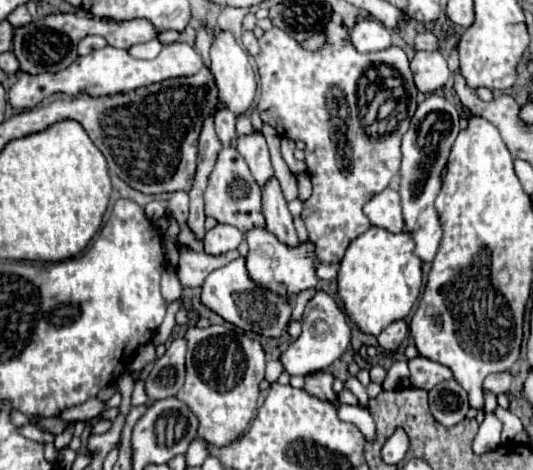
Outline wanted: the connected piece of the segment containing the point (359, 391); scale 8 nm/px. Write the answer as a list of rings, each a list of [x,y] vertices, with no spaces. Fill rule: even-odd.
[[[356,376],[348,378],[348,380],[344,382],[344,386],[346,386],[346,388],[348,388],[348,390],[350,390],[358,400],[360,400],[360,406],[366,406],[366,404],[368,404],[368,400],[370,400],[370,398],[368,398],[368,394],[366,394],[366,388],[358,382],[358,378],[356,378]]]

